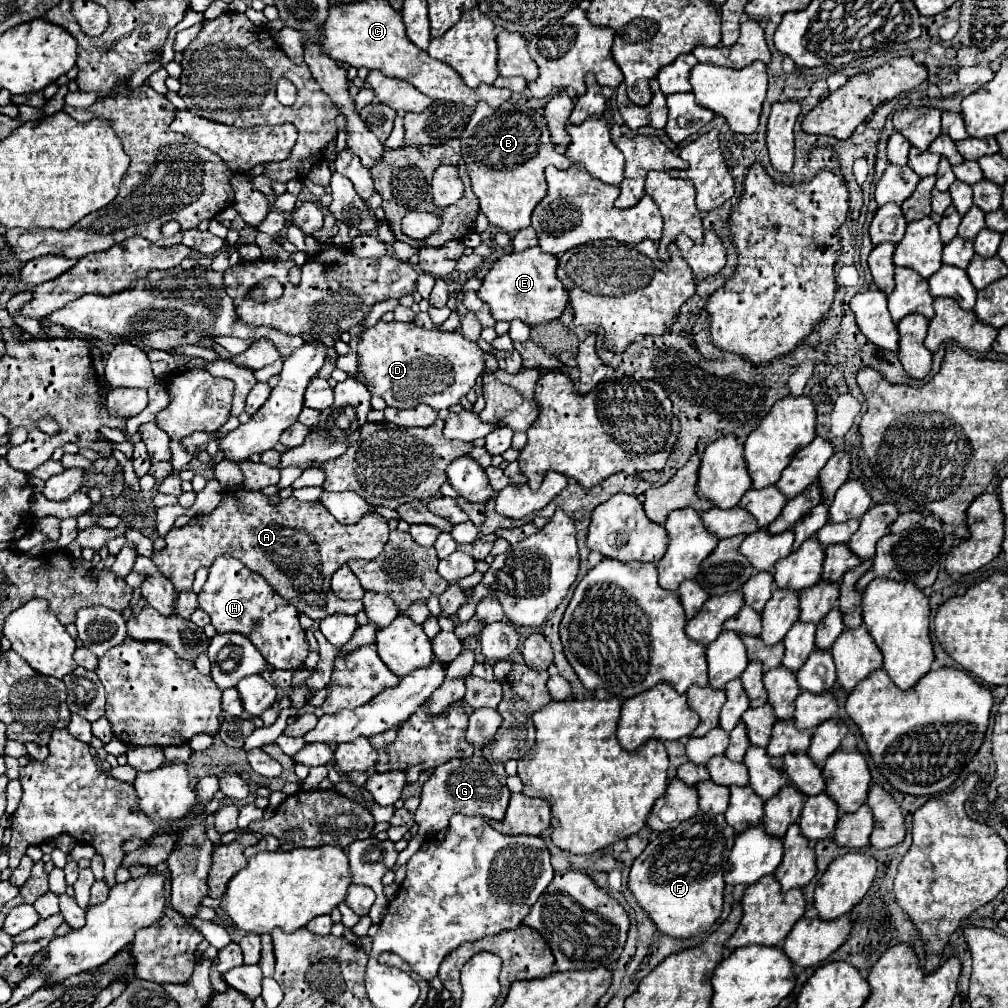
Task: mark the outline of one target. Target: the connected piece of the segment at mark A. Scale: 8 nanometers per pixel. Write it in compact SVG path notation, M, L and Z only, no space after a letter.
M252 461L236 465L244 475L242 485L236 491L224 491L220 505L210 515L192 517L180 529L172 527L166 535L166 547L154 551L150 557L154 565L172 581L176 591L184 591L192 587L196 569L210 567L216 557L232 555L248 569L260 573L298 613L312 619L324 619L334 613L356 615L362 609L362 601L338 599L330 589L330 577L336 571L336 563L348 563L356 557L370 561L380 555L390 533L386 519L372 513L360 523L342 525L332 519L332 513L320 501L302 503L296 497L288 497L272 505L270 497L262 493L262 487L280 481L278 469Z

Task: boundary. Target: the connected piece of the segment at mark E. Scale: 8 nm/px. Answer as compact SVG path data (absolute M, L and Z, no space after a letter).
M530 247L520 253L506 253L494 261L476 293L490 307L490 313L496 321L520 319L526 325L548 323L558 319L568 305L568 293L556 279L556 265L556 255L542 253L540 247Z

